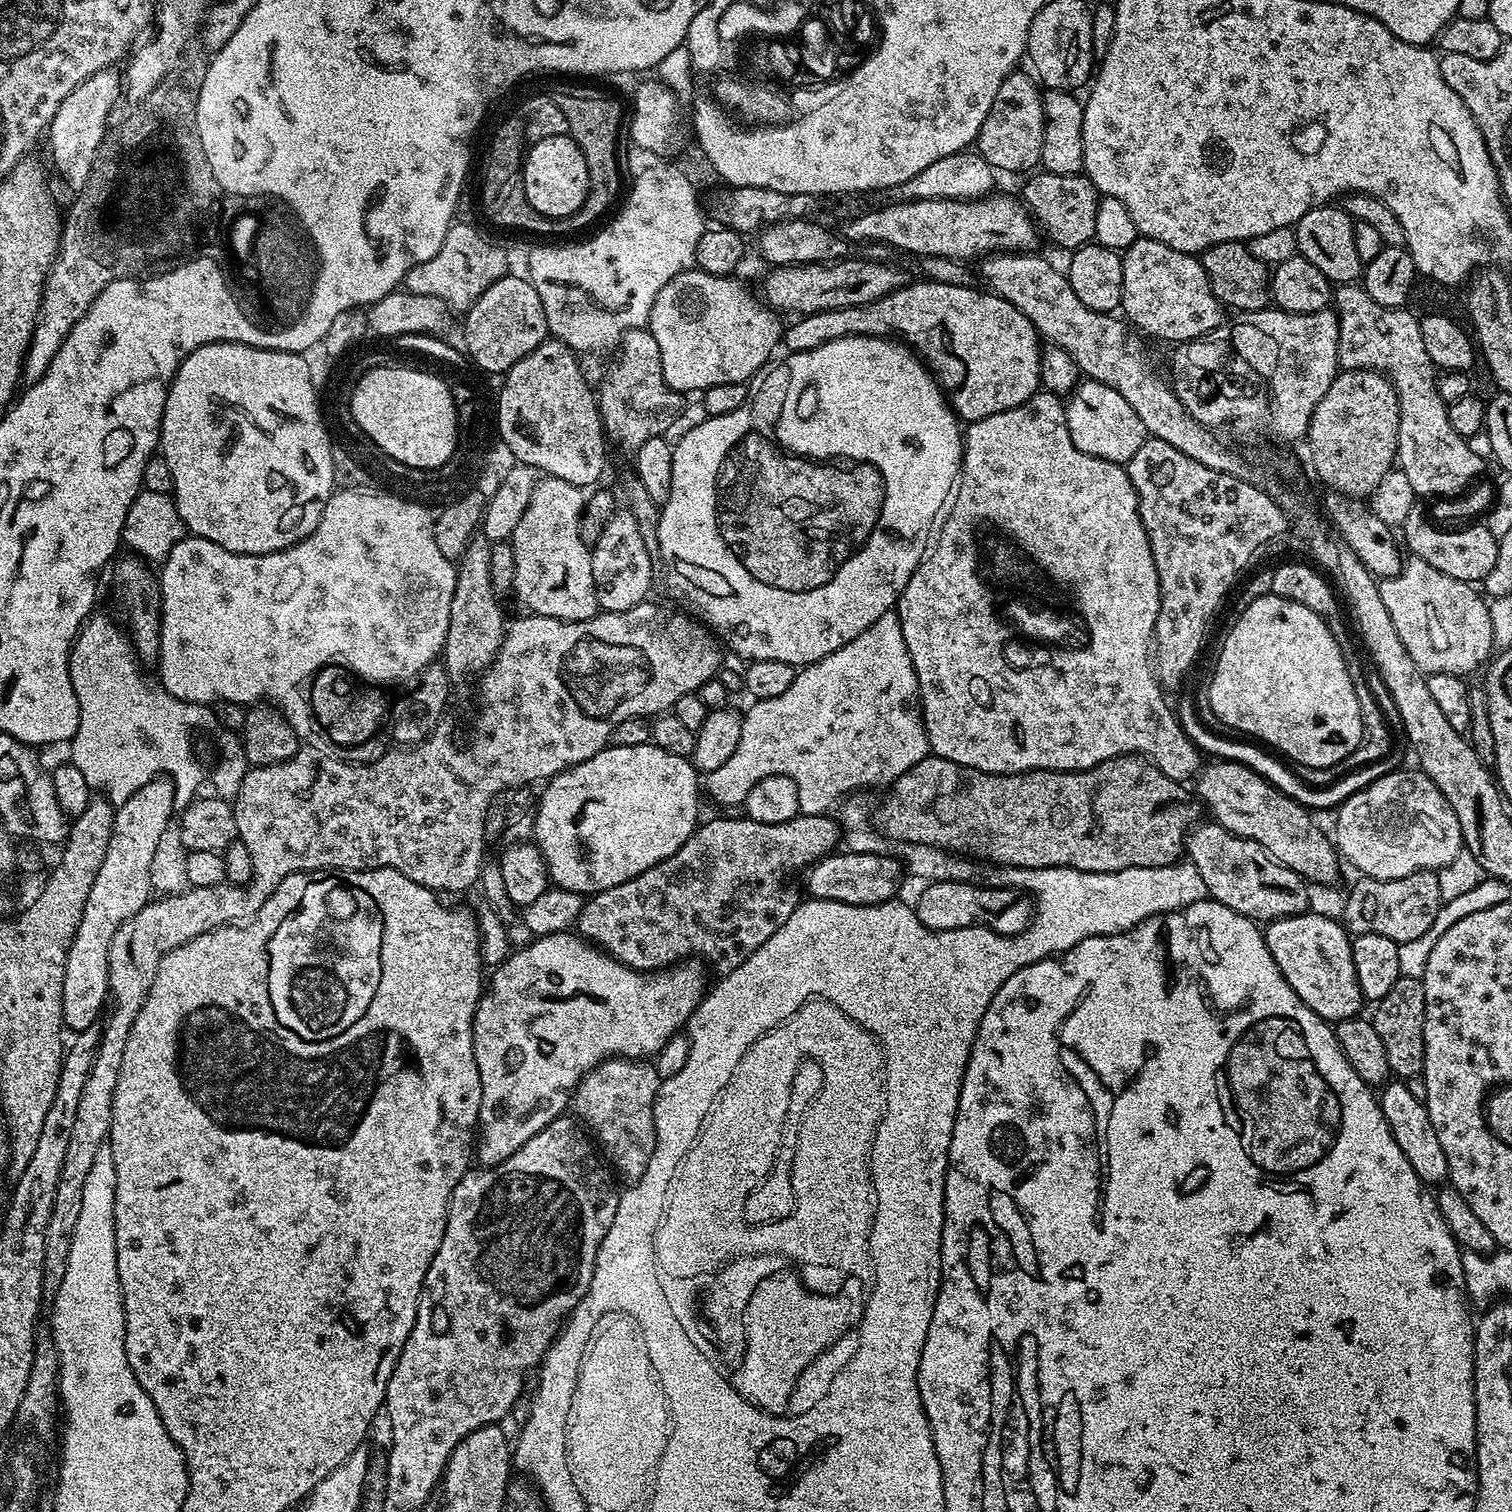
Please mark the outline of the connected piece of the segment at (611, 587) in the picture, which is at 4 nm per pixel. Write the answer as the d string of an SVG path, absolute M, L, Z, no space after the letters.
M618 510L610 522L606 522L606 530L598 538L598 542L591 545L592 569L594 570L594 590L598 594L600 608L606 612L621 612L630 610L634 604L645 603L649 599L648 591L652 588L652 571L654 565L647 553L648 541L642 538L642 530L638 530L638 522L634 514L627 510Z

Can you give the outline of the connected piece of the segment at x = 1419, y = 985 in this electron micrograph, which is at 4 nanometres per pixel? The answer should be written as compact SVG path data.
M1400 976L1386 998L1375 1001L1376 1013L1370 1016L1374 1030L1382 1037L1382 1046L1386 1050L1386 1059L1390 1061L1392 1076L1407 1078L1423 1073L1426 1058L1426 1038L1424 1037L1424 1019L1426 1018L1426 990L1423 980Z

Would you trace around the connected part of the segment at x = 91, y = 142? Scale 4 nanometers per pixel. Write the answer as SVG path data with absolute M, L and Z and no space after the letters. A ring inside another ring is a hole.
M112 66L103 68L90 74L86 82L74 86L74 90L70 90L66 98L62 98L62 106L58 106L54 118L48 124L46 141L48 140L48 148L52 151L52 164L72 190L79 189L86 182L94 156L108 133L113 119L112 111L120 96L122 98L122 76L116 70Z

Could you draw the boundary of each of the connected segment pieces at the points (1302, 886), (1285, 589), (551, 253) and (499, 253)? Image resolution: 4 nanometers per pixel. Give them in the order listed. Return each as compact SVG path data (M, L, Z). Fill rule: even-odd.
M1215 822L1204 823L1197 823L1191 829L1186 840L1186 856L1198 874L1202 874L1202 882L1206 882L1211 899L1257 922L1281 920L1283 916L1309 911L1310 888L1297 872L1282 866L1282 862L1258 846L1258 842L1235 836Z
M1280 564L1277 568L1273 567L1271 569L1271 574L1271 595L1278 598L1286 598L1290 602L1298 602L1302 606L1314 610L1314 614L1323 616L1328 621L1328 628L1334 634L1334 638L1342 650L1345 662L1348 663L1350 682L1354 682L1354 694L1358 694L1358 706L1362 710L1364 733L1356 749L1344 759L1342 765L1343 771L1353 772L1356 768L1363 768L1365 764L1372 764L1375 760L1384 759L1385 756L1393 751L1392 736L1388 733L1387 722L1384 721L1386 712L1385 709L1378 706L1378 702L1374 702L1374 694L1370 694L1370 686L1366 686L1365 665L1362 666L1356 661L1357 645L1354 643L1354 636L1350 628L1350 633L1348 633L1348 628L1344 625L1343 618L1340 617L1340 604L1336 601L1336 596L1332 593L1331 586L1308 564ZM1352 640L1354 645L1352 645Z
M652 162L649 168L644 168L636 176L636 181L632 184L632 193L628 196L628 201L624 204L624 209L616 216L613 224L608 224L601 230L597 236L592 236L589 240L584 240L581 244L568 244L572 242L564 242L561 248L536 248L528 256L528 272L526 278L534 286L534 290L538 290L538 298L542 298L542 310L546 310L546 326L549 333L555 339L560 340L566 346L570 346L573 352L583 354L583 352L600 352L603 348L608 348L617 343L626 330L631 328L643 328L647 325L650 318L650 306L654 306L654 298L658 298L658 290L662 290L662 286L666 286L666 282L670 282L670 278L674 278L678 274L689 271L696 264L696 251L698 250L698 242L702 238L702 234L706 230L706 212L696 201L696 188L688 181L688 176L680 168L675 168L672 162Z
M453 223L448 229L446 238L442 242L442 250L430 258L430 262L422 262L414 266L406 274L403 287L419 296L438 298L449 309L468 309L476 299L494 282L509 275L508 256L488 236L483 236L472 224Z

